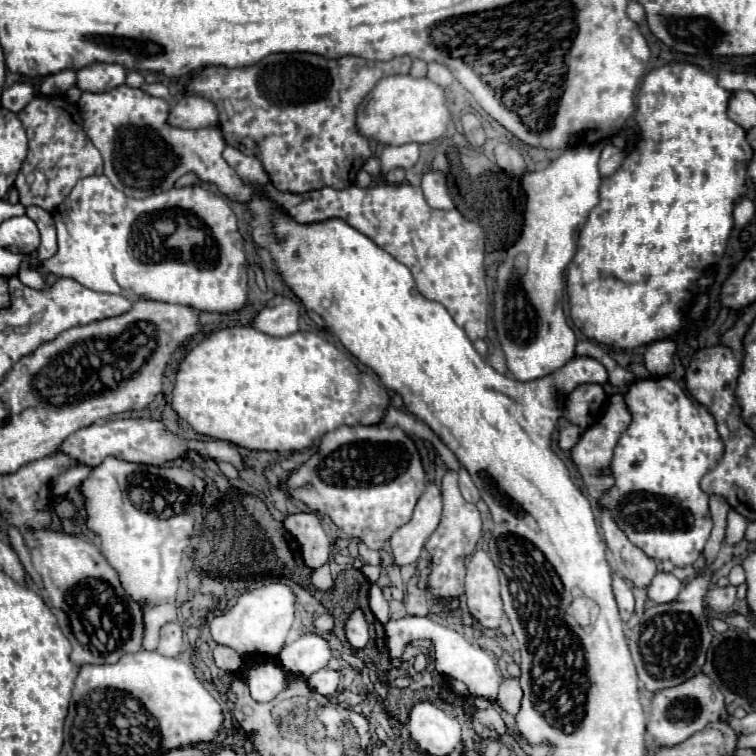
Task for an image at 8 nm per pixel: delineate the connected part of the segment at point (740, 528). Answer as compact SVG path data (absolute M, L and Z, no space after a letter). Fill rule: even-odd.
M730 513L728 515L728 529L726 529L726 541L730 545L736 545L738 541L744 539L744 531L746 531L746 519L738 513Z

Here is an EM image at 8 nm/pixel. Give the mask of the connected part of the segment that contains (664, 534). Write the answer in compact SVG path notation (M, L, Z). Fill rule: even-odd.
M668 377L636 381L626 395L626 403L632 413L632 423L620 435L614 449L610 467L616 477L616 485L602 497L602 503L612 511L614 521L626 537L648 557L660 561L670 559L676 567L688 567L702 555L712 531L708 495L702 493L700 479L716 465L724 451L724 443L708 409L700 403L692 403L680 385Z

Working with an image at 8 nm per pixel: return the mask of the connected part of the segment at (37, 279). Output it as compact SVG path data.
M24 263L24 269L20 269L20 273L18 273L18 279L20 279L24 285L32 287L32 289L44 289L44 287L46 287L46 281L44 281L44 277L42 277L38 271L34 271L34 269L28 269L28 265L26 265L26 263Z

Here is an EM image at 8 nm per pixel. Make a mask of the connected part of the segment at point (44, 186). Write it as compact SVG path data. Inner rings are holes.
M36 95L18 113L18 117L30 141L28 157L14 183L20 195L20 203L24 207L36 205L46 211L54 211L60 205L60 201L68 197L78 179L102 173L102 157L82 131L76 105L68 103L64 97Z

